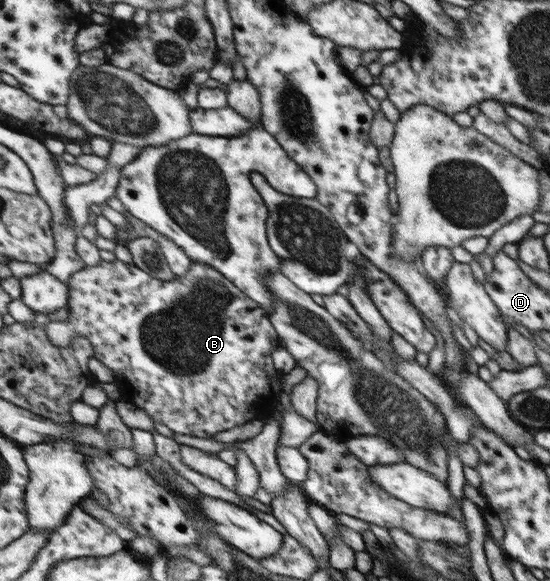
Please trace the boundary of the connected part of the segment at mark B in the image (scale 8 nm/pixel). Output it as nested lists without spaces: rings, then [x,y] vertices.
[[[116,259],[113,261],[103,261],[100,265],[97,266],[88,266],[86,269],[79,271],[74,274],[74,277],[71,279],[71,297],[70,297],[70,305],[68,309],[71,310],[70,321],[68,322],[52,322],[46,328],[48,331],[48,337],[50,337],[51,341],[60,346],[60,347],[70,347],[72,343],[72,339],[79,336],[84,336],[90,339],[92,345],[95,348],[95,357],[104,363],[108,368],[110,368],[117,379],[117,381],[121,382],[124,387],[126,386],[128,389],[134,393],[132,400],[136,403],[136,407],[143,409],[149,417],[153,421],[158,421],[169,427],[175,433],[183,433],[184,435],[193,435],[194,437],[204,437],[204,439],[213,438],[216,433],[220,433],[220,431],[226,431],[226,429],[232,429],[236,427],[236,425],[242,425],[242,423],[246,423],[246,421],[250,421],[250,419],[254,419],[254,417],[258,417],[261,415],[262,419],[268,417],[273,413],[273,410],[277,409],[279,406],[279,396],[283,392],[282,388],[282,373],[280,371],[276,371],[276,367],[274,367],[274,363],[272,363],[272,357],[268,359],[268,353],[272,353],[276,347],[278,347],[278,333],[274,331],[275,327],[271,324],[269,316],[266,315],[264,307],[262,307],[259,303],[256,303],[250,296],[246,295],[244,291],[240,289],[240,287],[236,286],[235,283],[232,283],[232,280],[229,280],[222,272],[218,271],[215,267],[212,267],[210,264],[200,263],[200,262],[191,262],[186,270],[184,275],[181,275],[179,278],[175,277],[171,280],[164,279],[156,279],[155,276],[152,276],[150,273],[145,272],[143,268],[136,267],[134,263],[124,263],[124,261],[120,259]]]

